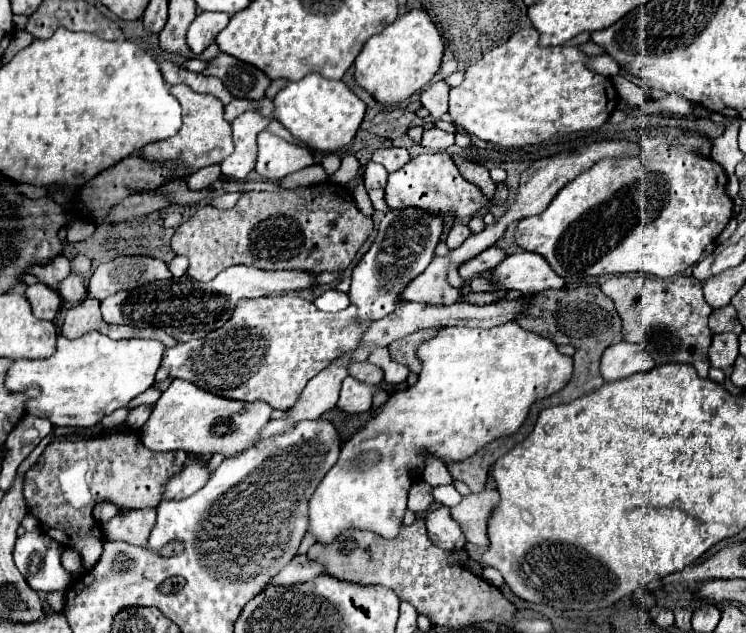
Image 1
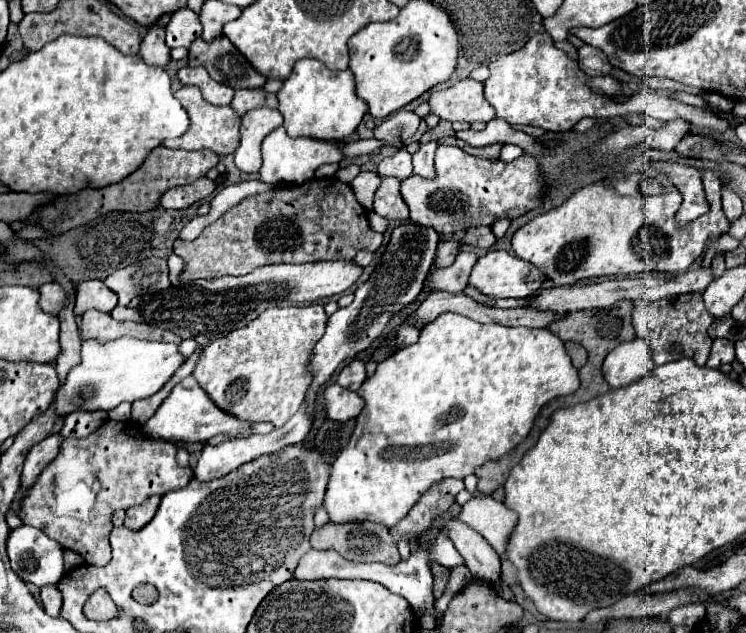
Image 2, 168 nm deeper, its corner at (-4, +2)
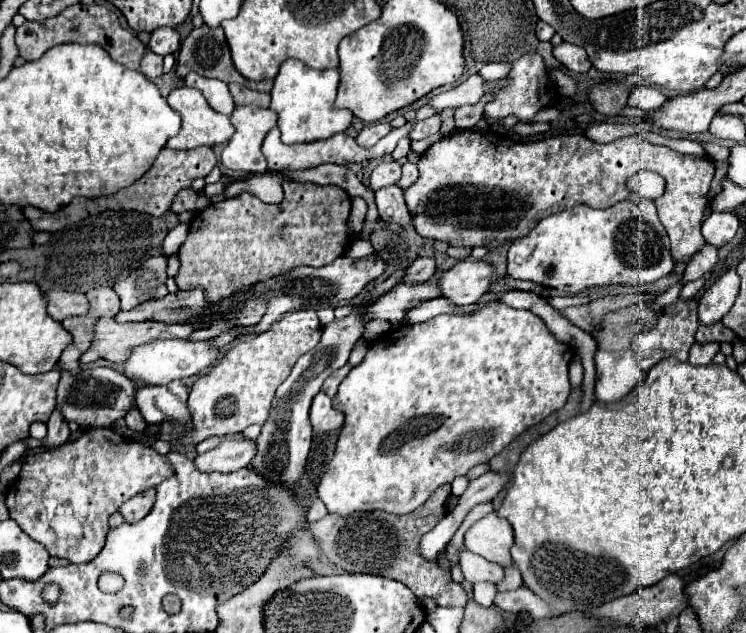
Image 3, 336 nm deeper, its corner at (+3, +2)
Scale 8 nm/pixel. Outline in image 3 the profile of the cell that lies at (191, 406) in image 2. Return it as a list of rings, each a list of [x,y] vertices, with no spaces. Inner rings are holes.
[[[180,379],[164,387],[140,387],[140,391],[136,393],[136,405],[148,425],[170,421],[190,429],[192,415],[188,411],[186,401],[188,401],[188,387]]]

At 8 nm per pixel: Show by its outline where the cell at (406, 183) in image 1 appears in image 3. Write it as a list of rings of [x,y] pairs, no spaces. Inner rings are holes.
[[[460,131],[448,137],[442,137],[434,143],[418,161],[420,177],[414,185],[404,191],[406,205],[412,215],[412,225],[418,235],[428,239],[446,241],[448,245],[458,247],[478,247],[486,245],[488,249],[504,245],[506,241],[526,235],[540,219],[570,209],[576,203],[588,203],[590,207],[608,207],[622,199],[628,199],[632,193],[626,185],[628,177],[636,171],[648,169],[656,171],[666,179],[666,191],[656,199],[658,217],[668,231],[672,243],[672,257],[676,261],[688,261],[706,241],[700,233],[702,213],[706,209],[706,195],[714,179],[714,163],[710,159],[694,159],[674,153],[670,147],[648,143],[640,135],[620,137],[612,143],[600,145],[592,143],[584,135],[560,135],[532,143],[516,143],[510,137],[480,131]]]

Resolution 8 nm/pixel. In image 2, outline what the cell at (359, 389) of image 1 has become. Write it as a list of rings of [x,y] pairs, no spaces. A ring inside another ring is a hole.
[[[331,383],[323,391],[323,405],[327,419],[331,421],[349,421],[355,419],[363,409],[363,399],[349,389],[339,387],[337,383]]]

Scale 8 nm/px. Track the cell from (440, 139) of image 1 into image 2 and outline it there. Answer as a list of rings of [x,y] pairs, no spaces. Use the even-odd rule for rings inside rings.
[[[429,141],[427,145],[423,145],[415,155],[413,155],[413,173],[425,177],[425,179],[433,179],[435,177],[435,169],[433,169],[433,155],[435,155],[437,143]]]

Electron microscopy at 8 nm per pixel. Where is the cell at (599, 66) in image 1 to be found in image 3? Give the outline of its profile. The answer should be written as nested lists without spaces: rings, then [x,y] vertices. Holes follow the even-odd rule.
[[[562,43],[562,45],[554,47],[554,57],[560,63],[564,63],[570,71],[576,71],[576,73],[586,73],[592,67],[586,51],[572,43]]]

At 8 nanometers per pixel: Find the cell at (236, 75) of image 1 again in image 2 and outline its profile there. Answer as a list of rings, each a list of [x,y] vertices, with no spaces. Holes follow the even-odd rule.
[[[225,35],[211,43],[197,37],[189,49],[189,67],[205,67],[211,79],[233,89],[255,89],[265,85],[265,77],[257,73],[249,61],[229,43]]]

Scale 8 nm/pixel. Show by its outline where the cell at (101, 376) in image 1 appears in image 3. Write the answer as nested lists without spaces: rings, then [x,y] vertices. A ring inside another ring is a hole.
[[[164,339],[164,341],[152,341],[144,343],[132,349],[130,357],[124,363],[124,375],[134,383],[134,387],[146,387],[146,385],[166,385],[172,379],[184,379],[190,375],[198,375],[206,367],[210,367],[212,361],[220,357],[220,351],[210,347],[208,341],[188,341],[188,339]]]

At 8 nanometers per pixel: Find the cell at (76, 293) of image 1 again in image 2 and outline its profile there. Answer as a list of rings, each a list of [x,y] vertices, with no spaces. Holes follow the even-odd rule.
[[[83,281],[77,285],[77,301],[75,301],[77,317],[81,317],[89,309],[111,313],[115,305],[117,297],[103,281]]]

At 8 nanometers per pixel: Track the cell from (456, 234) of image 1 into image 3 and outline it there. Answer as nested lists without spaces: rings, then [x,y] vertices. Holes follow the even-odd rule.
[[[420,257],[420,259],[416,259],[408,267],[404,283],[422,283],[422,281],[428,281],[434,273],[436,273],[436,261],[432,257]]]

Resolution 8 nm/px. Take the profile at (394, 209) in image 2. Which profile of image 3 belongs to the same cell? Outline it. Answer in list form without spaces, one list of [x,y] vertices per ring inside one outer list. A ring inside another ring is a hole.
[[[388,185],[384,189],[376,191],[376,205],[378,205],[378,215],[384,221],[396,223],[400,227],[408,227],[412,223],[412,217],[408,213],[408,207],[404,203],[402,187],[400,185]]]

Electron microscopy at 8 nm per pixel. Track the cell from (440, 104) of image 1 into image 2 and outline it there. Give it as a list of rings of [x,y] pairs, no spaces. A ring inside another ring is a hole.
[[[461,79],[449,89],[435,91],[429,97],[429,115],[437,115],[447,121],[491,121],[495,109],[483,99],[483,83],[475,79]]]

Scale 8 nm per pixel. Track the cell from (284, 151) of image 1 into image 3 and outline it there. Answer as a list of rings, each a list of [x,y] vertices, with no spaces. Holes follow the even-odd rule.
[[[410,121],[410,123],[406,123],[404,127],[390,131],[384,139],[380,139],[380,141],[378,141],[374,147],[370,147],[370,149],[360,147],[360,145],[358,145],[350,135],[346,135],[346,133],[338,133],[338,135],[334,135],[334,137],[330,137],[330,139],[322,139],[322,141],[300,143],[300,145],[286,145],[286,143],[280,141],[280,129],[274,127],[274,129],[266,135],[266,139],[264,139],[264,143],[262,143],[262,153],[264,153],[266,161],[268,161],[268,171],[274,171],[274,173],[278,173],[278,171],[292,171],[292,169],[312,169],[312,167],[318,167],[318,165],[322,165],[322,163],[338,163],[338,165],[362,163],[362,161],[368,161],[368,159],[374,159],[374,157],[384,157],[384,155],[388,155],[388,153],[392,153],[394,147],[396,147],[396,143],[398,143],[402,137],[408,137],[408,133],[410,133],[410,129],[414,127],[414,123],[416,123],[416,121]]]

